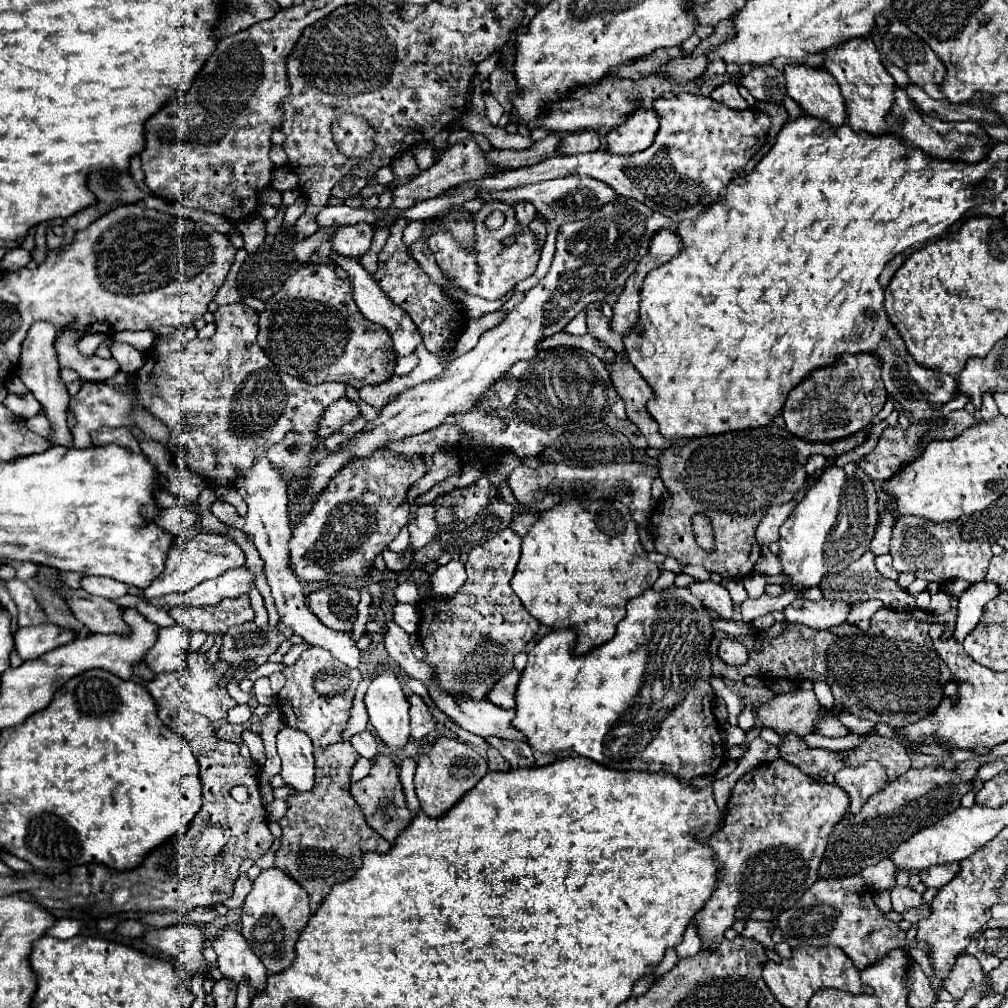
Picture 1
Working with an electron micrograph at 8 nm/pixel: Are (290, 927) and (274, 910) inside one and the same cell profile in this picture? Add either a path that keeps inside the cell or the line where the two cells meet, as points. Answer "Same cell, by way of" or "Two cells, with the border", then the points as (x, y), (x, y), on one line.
Same cell, by way of (284, 917)

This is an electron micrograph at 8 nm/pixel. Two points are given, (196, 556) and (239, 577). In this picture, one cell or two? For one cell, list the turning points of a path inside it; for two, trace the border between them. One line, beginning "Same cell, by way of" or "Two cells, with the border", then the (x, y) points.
Two cells, with the border (160, 601), (164, 600), (165, 597), (169, 597), (170, 594), (189, 592), (198, 584), (212, 578), (217, 578), (228, 570), (245, 566)

